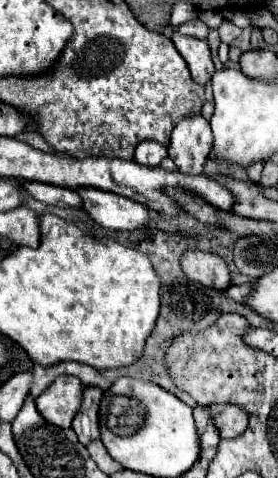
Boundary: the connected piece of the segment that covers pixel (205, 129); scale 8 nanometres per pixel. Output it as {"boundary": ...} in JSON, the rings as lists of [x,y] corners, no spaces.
{"boundary":[[[186,117],[172,131],[168,157],[180,173],[200,175],[212,151],[212,131],[204,117]]]}

